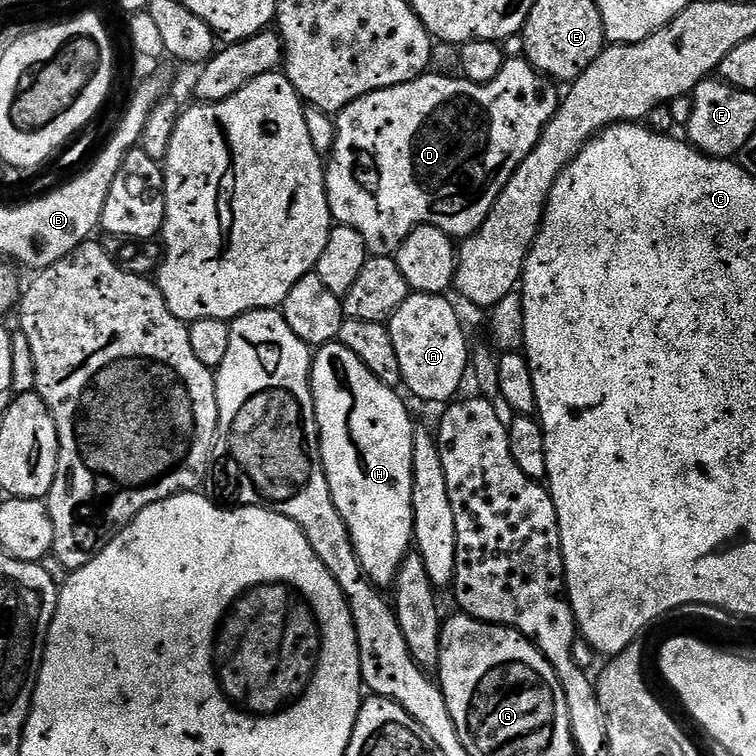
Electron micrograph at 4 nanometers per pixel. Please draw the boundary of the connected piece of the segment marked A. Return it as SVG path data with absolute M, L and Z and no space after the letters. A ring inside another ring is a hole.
M412 292L386 324L394 342L394 354L398 354L403 387L408 387L420 400L433 400L440 405L457 395L455 392L459 390L464 375L467 377L470 372L468 336L448 298L444 294Z

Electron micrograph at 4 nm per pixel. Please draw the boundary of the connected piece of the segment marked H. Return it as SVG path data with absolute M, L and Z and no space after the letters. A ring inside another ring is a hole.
M339 342L323 345L312 357L312 397L314 398L314 410L316 421L320 431L320 449L322 450L322 466L326 470L326 478L330 486L330 494L334 498L334 506L338 514L346 522L348 533L352 539L352 545L356 551L356 557L360 559L360 567L364 569L364 575L381 590L391 589L396 582L396 575L414 544L414 510L412 509L412 495L414 494L414 438L416 428L412 424L412 416L404 405L402 397L396 393L397 389L383 382L369 370L358 358L358 354L350 354L346 346Z

